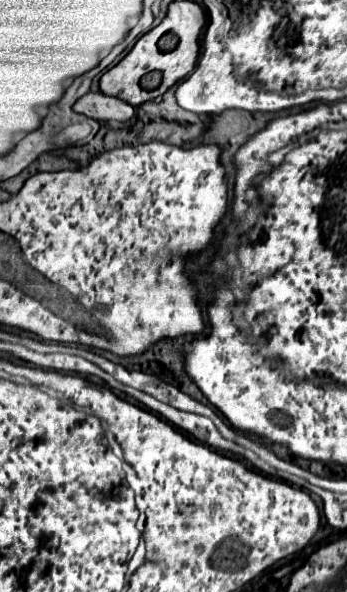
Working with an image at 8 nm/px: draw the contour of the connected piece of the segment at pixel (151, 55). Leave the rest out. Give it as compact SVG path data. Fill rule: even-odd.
M157 31L157 35L143 35L135 43L132 50L122 59L115 67L111 67L107 73L103 73L101 81L99 81L99 87L105 95L111 95L111 97L119 97L127 103L131 103L133 107L145 103L145 101L151 101L159 95L163 95L169 87L173 87L177 81L181 81L185 75L189 75L197 63L197 57L199 57L199 33L201 31L193 31L193 33L185 33L183 39L177 39L177 41L167 41L163 45L159 45L159 39L163 37L161 31ZM173 59L183 59L183 67L173 67ZM149 71L161 71L163 73L163 81L161 81L161 87L153 89L153 91L145 91L139 87L139 79L149 73Z

